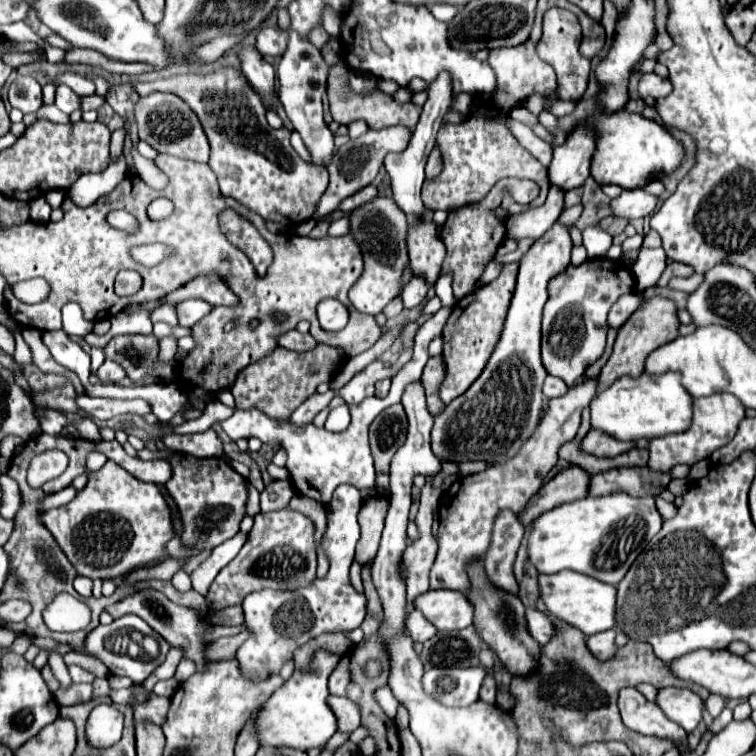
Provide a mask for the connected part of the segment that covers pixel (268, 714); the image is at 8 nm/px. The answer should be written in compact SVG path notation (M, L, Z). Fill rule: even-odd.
M319 651L315 659L311 661L311 671L295 671L289 681L283 683L261 707L259 715L255 717L253 731L259 735L259 745L261 747L293 747L301 751L309 751L311 747L321 747L325 745L335 729L337 721L333 711L327 705L327 679L337 667L339 657Z

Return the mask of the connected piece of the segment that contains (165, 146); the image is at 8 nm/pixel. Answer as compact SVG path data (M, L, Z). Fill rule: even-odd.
M153 93L141 97L135 105L135 121L139 127L139 139L149 143L157 153L167 153L181 159L191 159L199 163L209 161L209 143L203 135L201 123L197 115L177 97L171 93Z

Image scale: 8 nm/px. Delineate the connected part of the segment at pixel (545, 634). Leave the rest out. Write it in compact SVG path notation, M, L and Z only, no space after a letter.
M527 609L527 625L529 625L529 631L535 637L535 641L541 643L541 645L547 645L555 635L553 621L541 611Z

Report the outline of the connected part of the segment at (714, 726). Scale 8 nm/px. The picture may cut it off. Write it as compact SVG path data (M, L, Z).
M723 709L721 715L707 727L707 731L711 731L711 733L719 733L731 719L733 719L733 711L731 711L731 709Z

